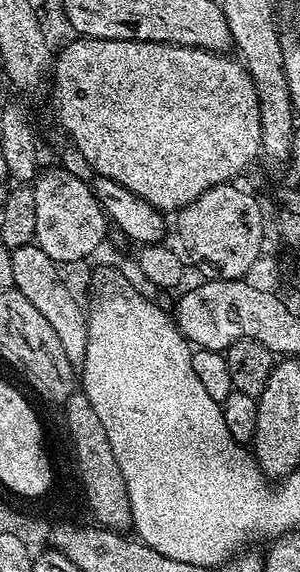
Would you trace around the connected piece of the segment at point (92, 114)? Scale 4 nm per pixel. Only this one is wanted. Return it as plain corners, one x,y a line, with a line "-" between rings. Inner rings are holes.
79,37
66,44
56,56
52,71
52,90
54,86
54,102
58,105
58,122
70,133
69,141
84,154
95,175
116,180
128,192
140,196
163,212
177,212
192,204
204,192
213,186
225,186
233,183
237,174
242,174
254,161
259,161
262,149
262,133
260,132
260,104
256,96
256,88
252,76
237,57
226,52
201,50
191,46
173,46
159,42
133,42
132,40
96,40

